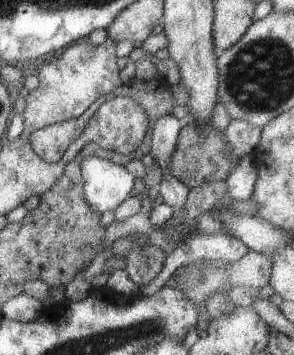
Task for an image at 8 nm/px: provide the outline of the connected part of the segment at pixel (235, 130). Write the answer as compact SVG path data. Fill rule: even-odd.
M231 119L223 134L231 149L241 157L246 154L252 155L260 143L262 132L263 128L253 126L247 121Z

